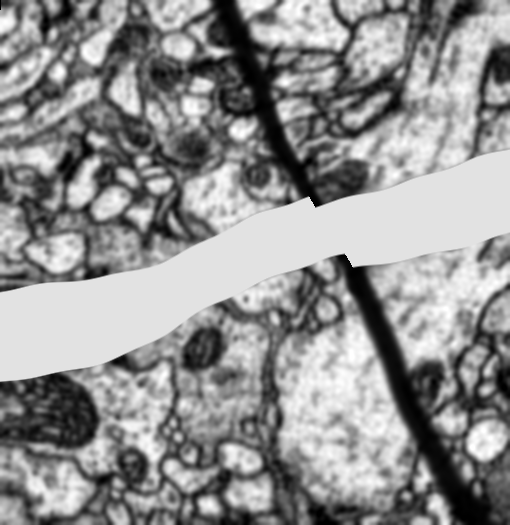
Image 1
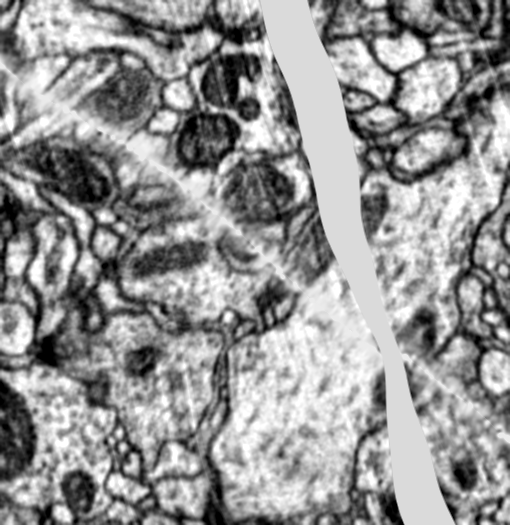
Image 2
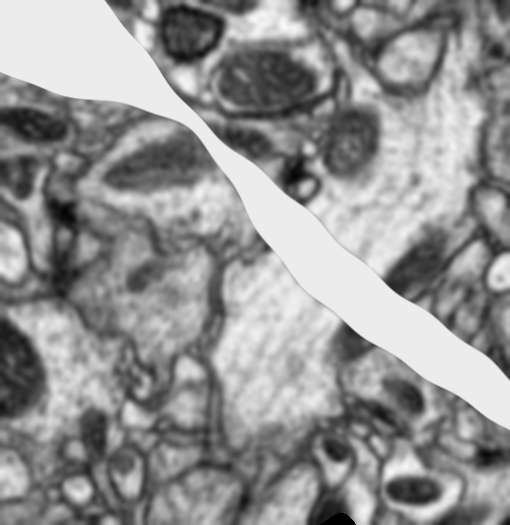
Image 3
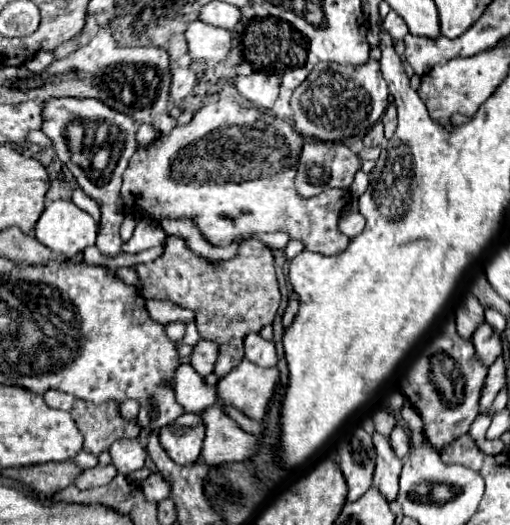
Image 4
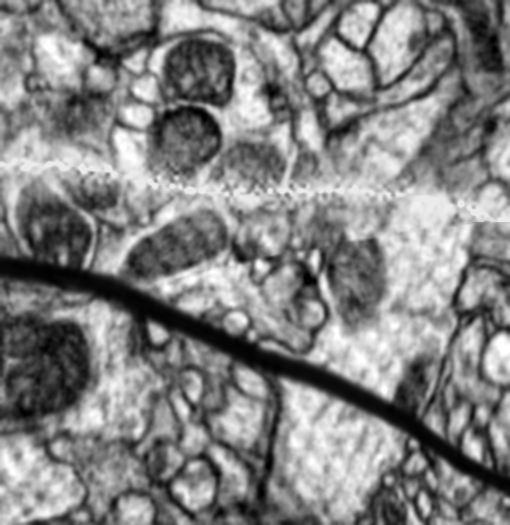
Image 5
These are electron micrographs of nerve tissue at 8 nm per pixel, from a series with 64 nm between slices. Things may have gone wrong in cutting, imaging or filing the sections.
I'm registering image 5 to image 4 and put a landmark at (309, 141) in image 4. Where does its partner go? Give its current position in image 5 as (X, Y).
(238, 217)

